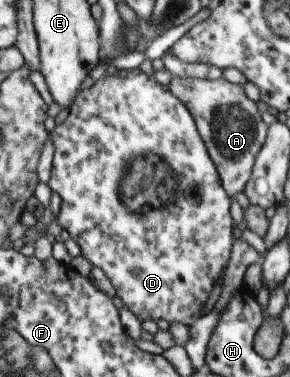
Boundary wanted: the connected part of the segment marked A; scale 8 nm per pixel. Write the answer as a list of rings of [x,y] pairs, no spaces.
[[[172,76],[167,88],[185,104],[195,119],[197,132],[207,146],[224,191],[229,196],[240,193],[249,180],[251,164],[267,132],[267,126],[263,124],[255,104],[243,94],[243,86],[233,86],[222,76],[210,81],[194,79],[192,76]]]

